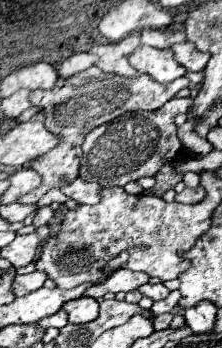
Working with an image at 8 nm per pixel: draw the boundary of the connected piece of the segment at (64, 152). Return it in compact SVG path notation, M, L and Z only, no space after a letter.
M89 67L87 71L81 71L69 79L57 79L57 83L47 91L31 91L31 105L41 109L41 113L45 115L45 127L59 137L59 145L47 155L31 161L29 167L41 175L41 185L31 193L21 195L17 203L35 205L41 193L53 187L63 187L69 181L73 181L79 175L77 171L81 161L81 143L91 129L129 111L159 109L161 105L165 105L165 101L175 97L179 89L189 85L191 83L185 77L179 77L167 85L159 85L145 73L135 73L133 77L121 77L113 73L103 73L97 67Z

